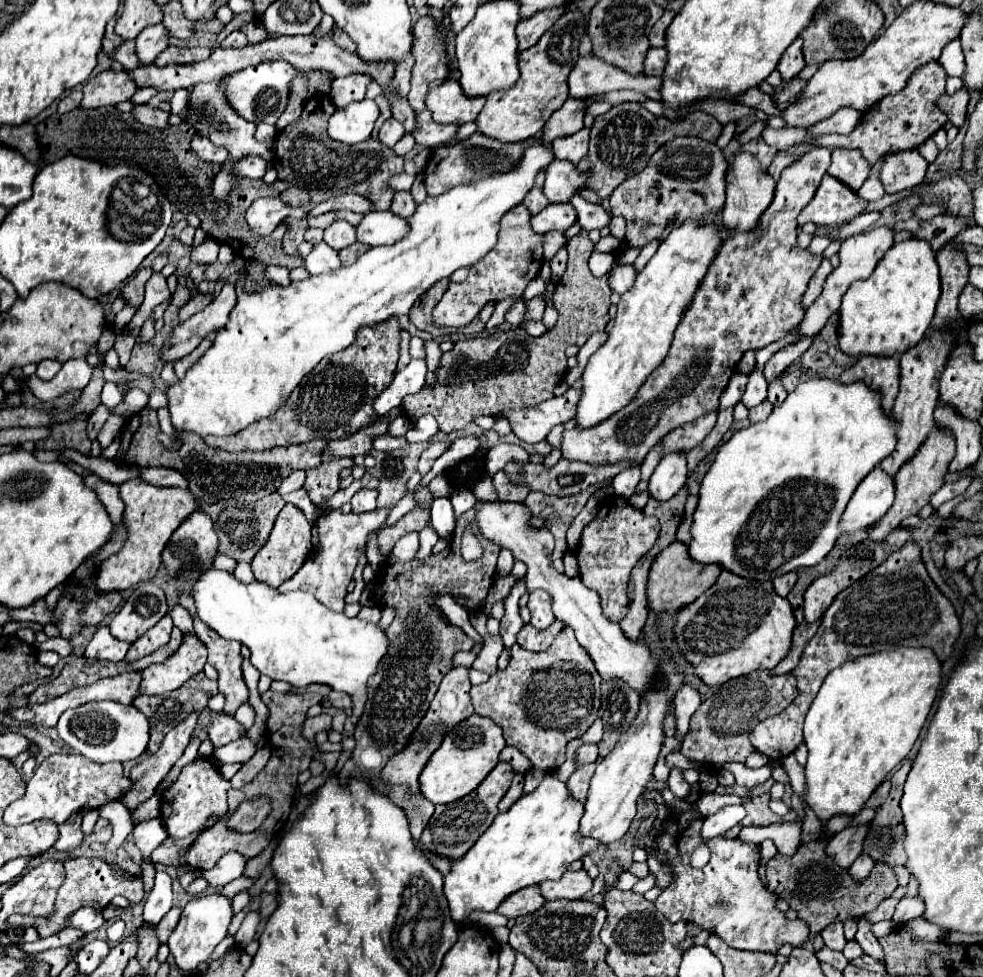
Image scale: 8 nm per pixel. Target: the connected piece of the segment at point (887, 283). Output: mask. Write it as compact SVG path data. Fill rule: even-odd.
M906 239L886 251L866 281L856 281L840 305L840 351L852 357L894 357L918 345L926 335L940 297L936 255L926 241Z

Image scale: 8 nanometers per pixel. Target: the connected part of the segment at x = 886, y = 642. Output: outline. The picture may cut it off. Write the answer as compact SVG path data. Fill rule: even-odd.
M908 541L904 547L892 553L888 561L838 593L838 597L832 601L816 635L808 641L798 665L792 669L792 675L798 681L798 697L782 713L768 717L754 727L750 733L754 749L770 759L788 757L802 743L802 723L810 703L814 701L826 675L838 665L898 645L928 647L934 651L938 661L946 661L952 655L958 637L960 621L952 603L930 579L918 543Z

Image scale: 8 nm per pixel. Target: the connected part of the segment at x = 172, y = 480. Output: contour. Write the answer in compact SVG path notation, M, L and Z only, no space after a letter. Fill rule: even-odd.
M142 467L140 479L158 487L182 487L182 489L188 487L188 481L184 479L182 473L164 467Z

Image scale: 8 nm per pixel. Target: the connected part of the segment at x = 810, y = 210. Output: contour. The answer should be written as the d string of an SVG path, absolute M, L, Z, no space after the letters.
M824 175L814 199L802 209L798 225L812 221L816 225L834 225L848 219L854 219L862 213L866 201L860 201L854 191L832 175Z

